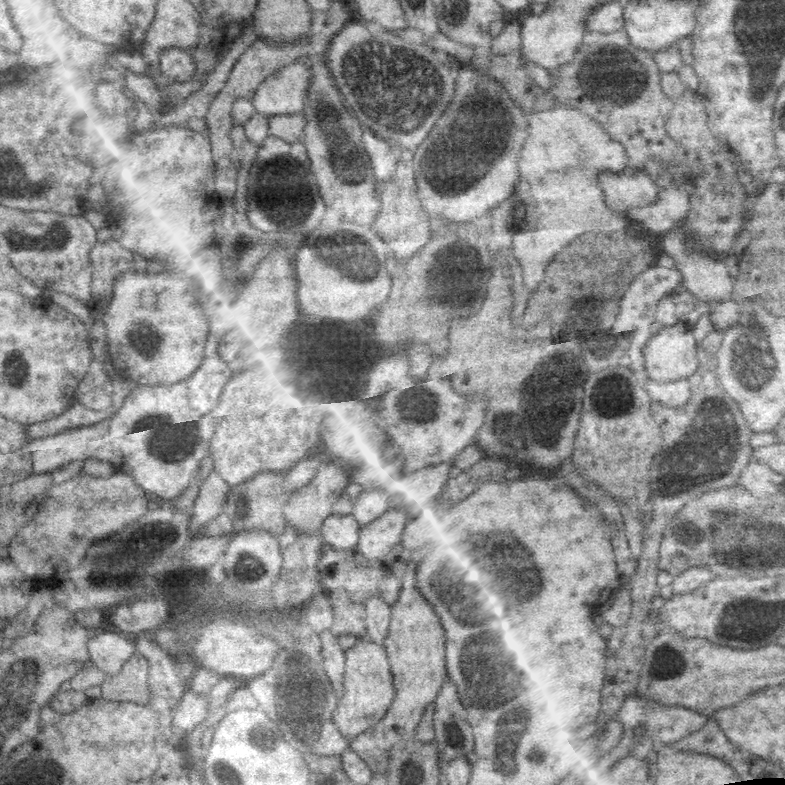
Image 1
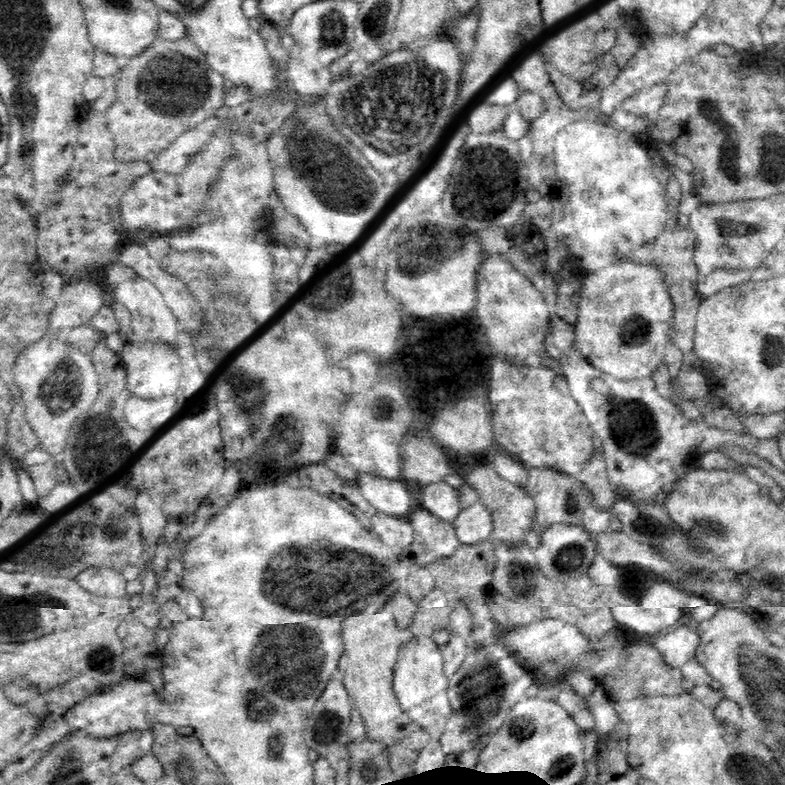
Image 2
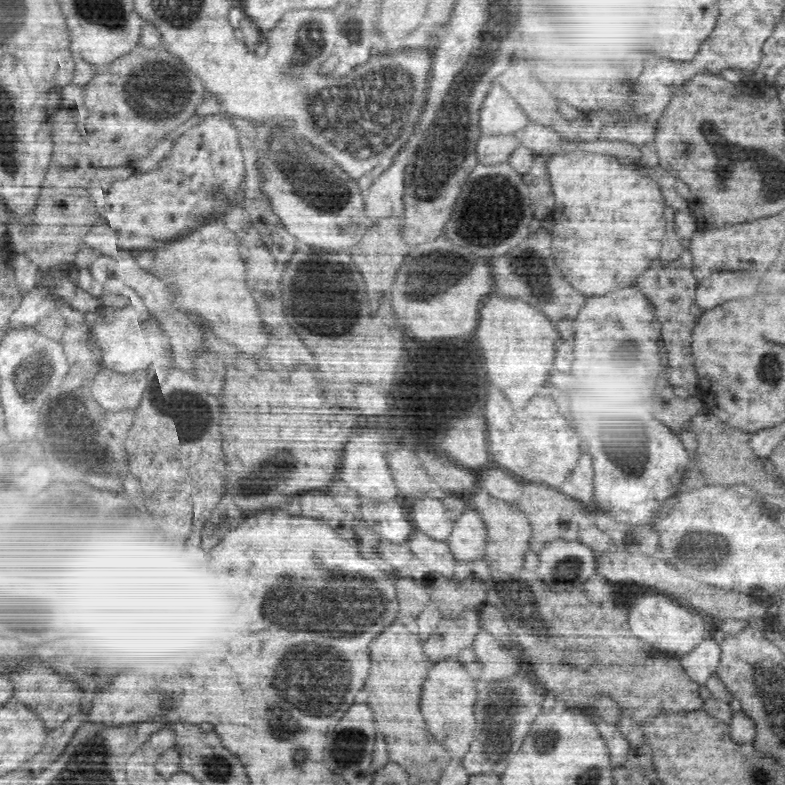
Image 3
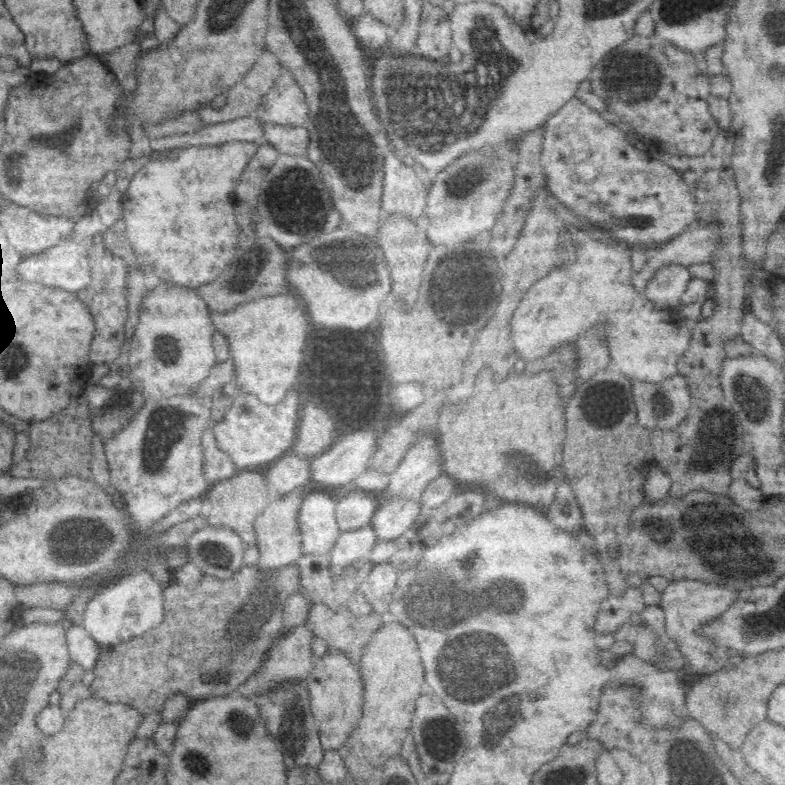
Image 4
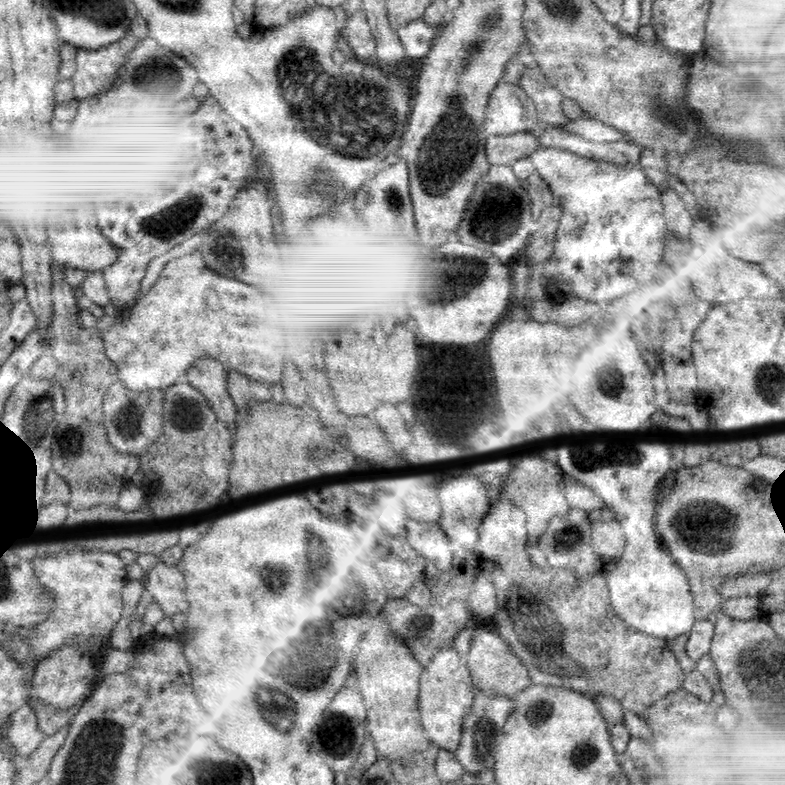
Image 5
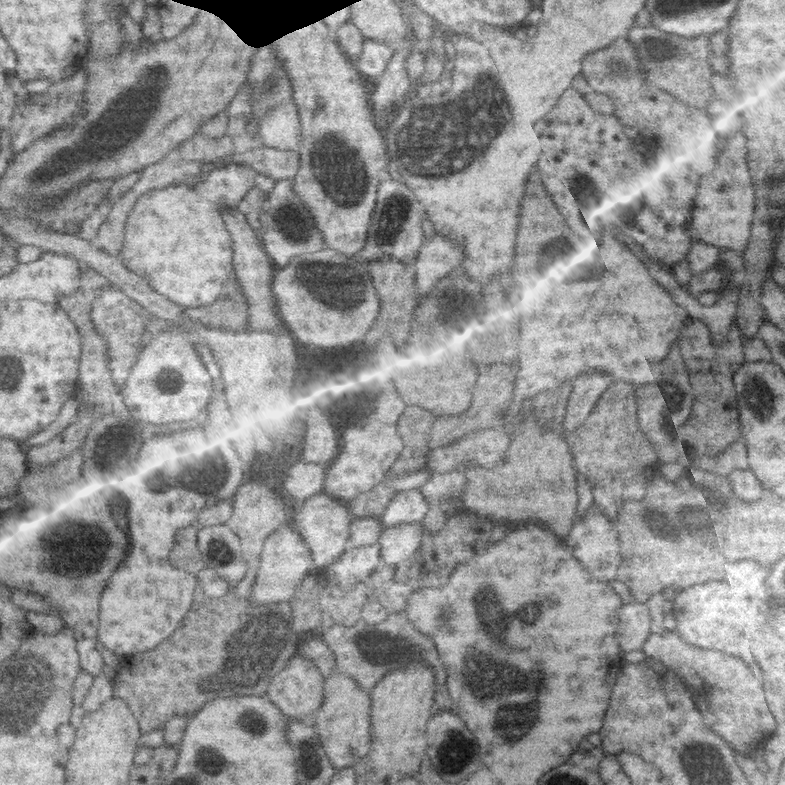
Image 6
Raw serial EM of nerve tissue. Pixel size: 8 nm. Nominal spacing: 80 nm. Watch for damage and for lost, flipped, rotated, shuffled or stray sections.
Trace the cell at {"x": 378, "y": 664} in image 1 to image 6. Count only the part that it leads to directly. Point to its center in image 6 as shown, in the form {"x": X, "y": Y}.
{"x": 343, "y": 724}

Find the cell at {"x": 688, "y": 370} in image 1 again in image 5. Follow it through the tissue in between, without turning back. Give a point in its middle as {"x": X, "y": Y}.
{"x": 188, "y": 313}

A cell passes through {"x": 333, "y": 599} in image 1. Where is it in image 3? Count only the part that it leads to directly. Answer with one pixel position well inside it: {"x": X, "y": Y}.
{"x": 451, "y": 636}

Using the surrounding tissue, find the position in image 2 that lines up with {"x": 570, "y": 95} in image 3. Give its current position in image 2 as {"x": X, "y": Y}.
{"x": 567, "y": 69}

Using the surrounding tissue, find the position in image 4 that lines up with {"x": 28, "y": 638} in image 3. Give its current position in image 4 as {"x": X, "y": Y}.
{"x": 752, "y": 650}

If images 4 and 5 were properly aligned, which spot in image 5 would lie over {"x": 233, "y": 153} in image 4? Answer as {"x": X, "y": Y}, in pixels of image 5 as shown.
{"x": 557, "y": 159}

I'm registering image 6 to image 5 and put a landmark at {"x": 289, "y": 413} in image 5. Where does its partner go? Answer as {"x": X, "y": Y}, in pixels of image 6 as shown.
{"x": 516, "y": 408}

